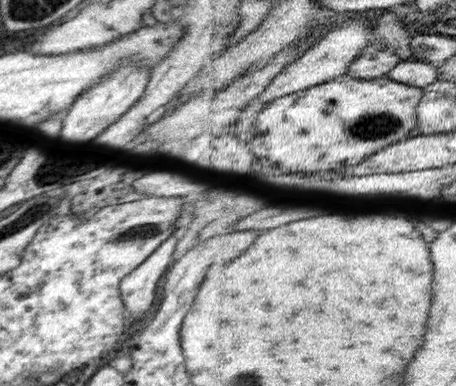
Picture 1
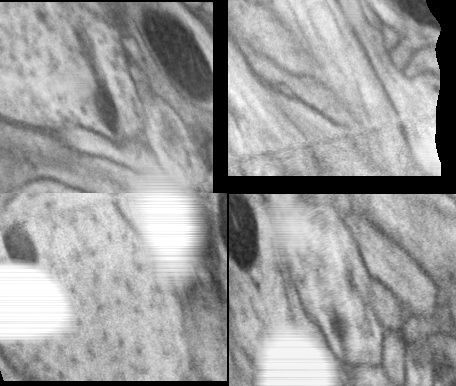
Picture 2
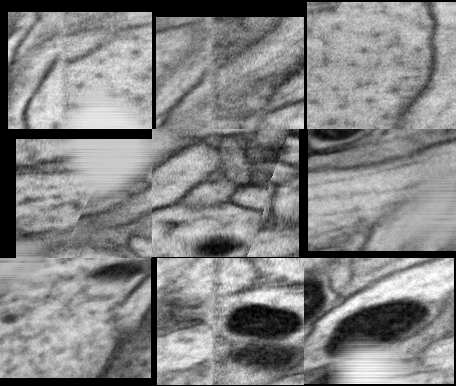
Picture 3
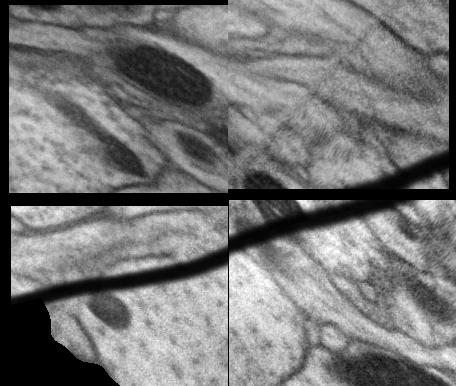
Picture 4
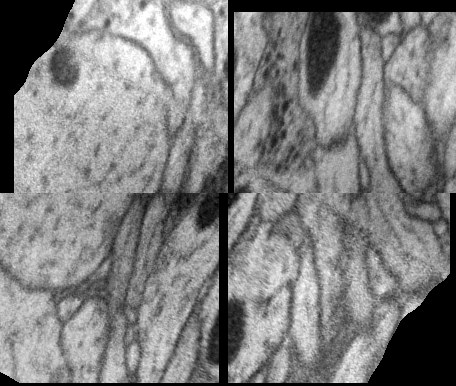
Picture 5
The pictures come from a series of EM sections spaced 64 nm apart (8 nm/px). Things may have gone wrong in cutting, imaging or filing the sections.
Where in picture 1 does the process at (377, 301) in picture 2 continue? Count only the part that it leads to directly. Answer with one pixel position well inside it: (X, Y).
(375, 65)

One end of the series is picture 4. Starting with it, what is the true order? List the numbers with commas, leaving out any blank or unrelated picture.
4, 2, 3, 1, 5

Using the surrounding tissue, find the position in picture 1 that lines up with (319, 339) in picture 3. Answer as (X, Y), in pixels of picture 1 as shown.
(30, 167)

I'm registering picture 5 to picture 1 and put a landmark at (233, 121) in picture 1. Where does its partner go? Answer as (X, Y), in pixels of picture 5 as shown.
(302, 217)

